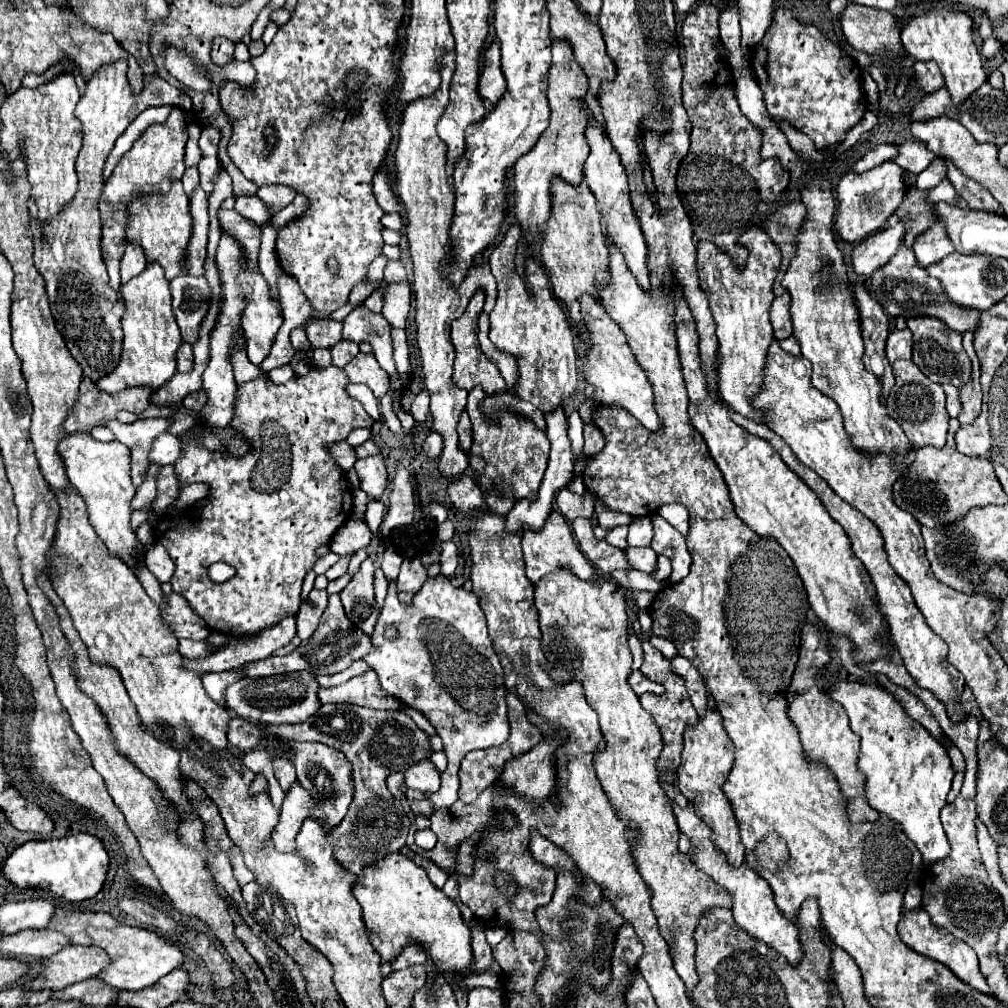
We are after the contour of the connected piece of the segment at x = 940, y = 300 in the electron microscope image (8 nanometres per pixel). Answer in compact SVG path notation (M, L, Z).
M901 245L901 249L889 259L889 263L883 265L881 269L877 269L877 273L873 273L869 281L871 281L871 293L877 297L877 301L883 305L883 309L891 317L905 317L905 319L923 317L923 315L935 317L935 319L941 319L943 323L947 323L957 333L963 333L963 331L975 333L979 329L981 311L969 309L969 307L959 307L953 301L949 301L945 289L941 287L941 281L931 277L927 273L927 269L917 263L915 253L905 249L905 245Z

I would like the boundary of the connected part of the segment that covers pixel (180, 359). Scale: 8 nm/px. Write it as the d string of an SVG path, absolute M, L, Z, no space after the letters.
M181 345L181 349L177 351L177 371L189 373L191 369L193 369L193 347Z

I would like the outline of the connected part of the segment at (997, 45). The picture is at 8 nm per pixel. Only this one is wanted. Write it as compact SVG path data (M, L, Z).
M989 37L989 39L985 39L985 43L983 43L983 47L981 47L981 55L983 55L985 59L989 59L989 57L997 55L999 49L1001 49L1001 41L999 41L997 37Z

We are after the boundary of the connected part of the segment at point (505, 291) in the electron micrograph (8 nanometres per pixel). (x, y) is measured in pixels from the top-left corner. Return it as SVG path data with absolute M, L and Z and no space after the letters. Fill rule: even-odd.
M511 227L505 239L491 251L489 267L497 281L497 303L489 313L489 339L495 347L507 355L517 359L517 383L515 395L533 403L543 413L555 411L567 397L573 395L577 387L577 367L575 367L575 347L573 347L573 331L569 327L567 315L563 313L559 301L553 297L547 275L533 267L525 279L515 269L515 251L519 241L519 229Z

